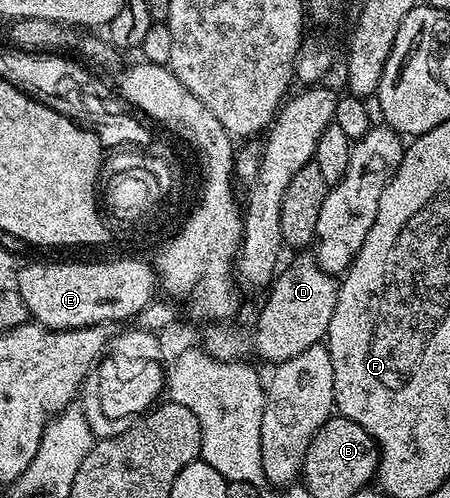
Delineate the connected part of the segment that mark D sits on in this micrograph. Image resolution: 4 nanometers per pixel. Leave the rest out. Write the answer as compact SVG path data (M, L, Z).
M300 255L297 261L281 268L267 290L268 302L256 317L256 330L252 333L252 345L264 361L279 363L292 359L306 347L321 344L328 336L330 319L334 319L334 307L340 290L337 278L318 264L315 256Z

